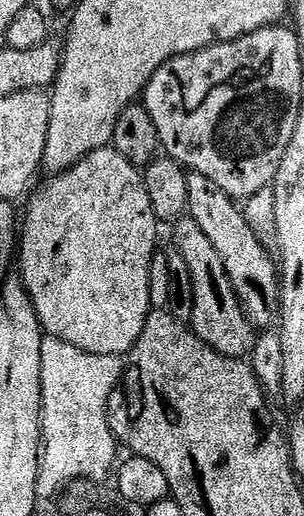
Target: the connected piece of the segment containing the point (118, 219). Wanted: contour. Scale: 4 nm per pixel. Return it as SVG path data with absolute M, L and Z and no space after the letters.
M112 147L96 149L88 153L79 164L74 165L68 172L54 176L53 181L33 202L29 210L23 213L23 232L19 237L19 279L25 285L33 309L41 320L41 328L46 334L55 339L63 339L63 343L71 343L71 347L79 347L79 351L87 351L91 355L111 355L124 358L133 352L139 335L143 335L143 327L147 323L151 312L149 300L153 293L149 290L149 264L153 261L153 252L157 249L157 228L159 222L155 211L151 207L151 195L147 195L147 187L142 170L133 165L119 151Z

